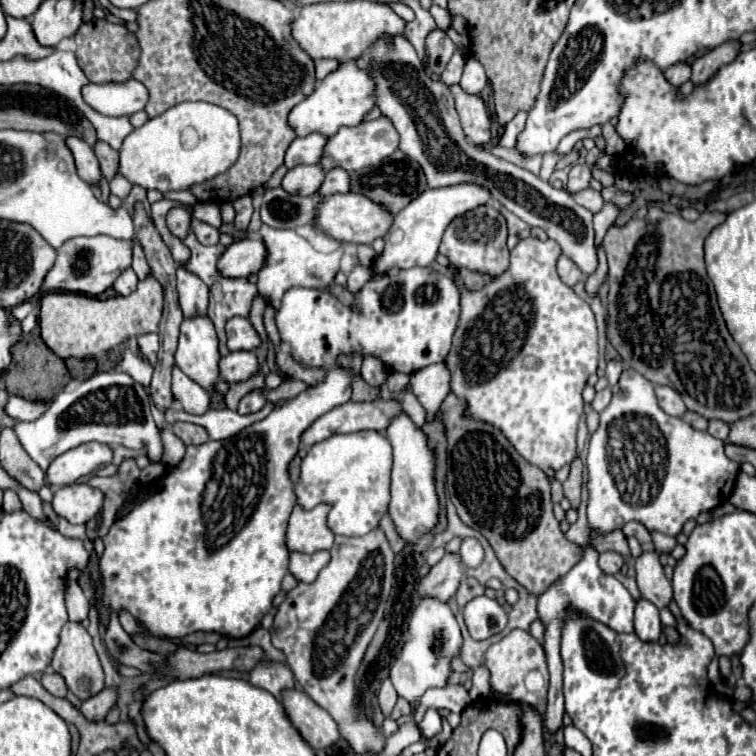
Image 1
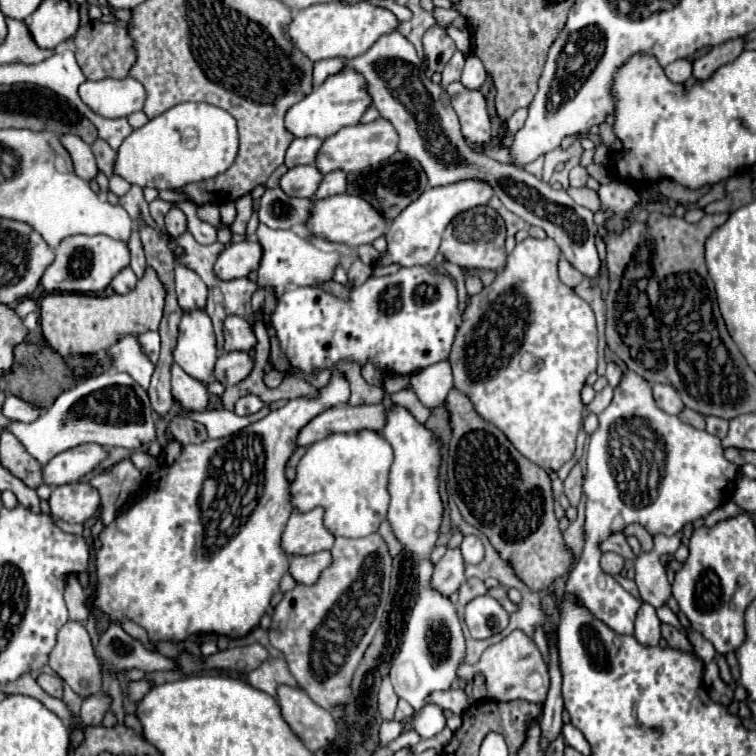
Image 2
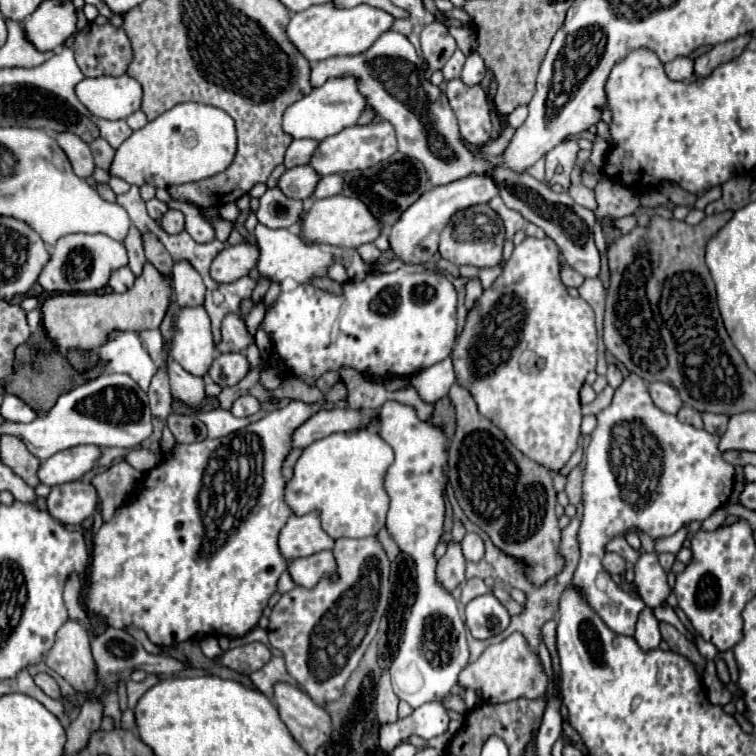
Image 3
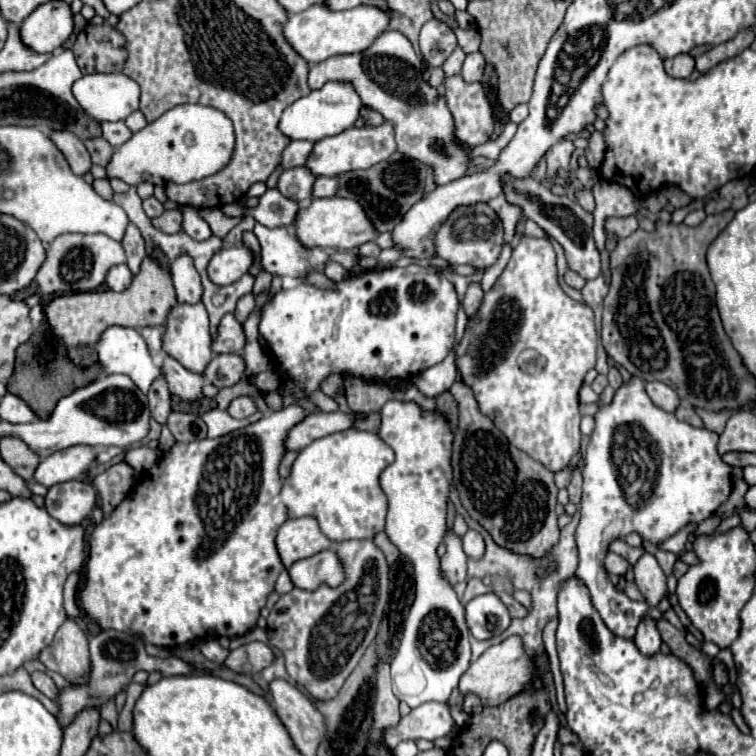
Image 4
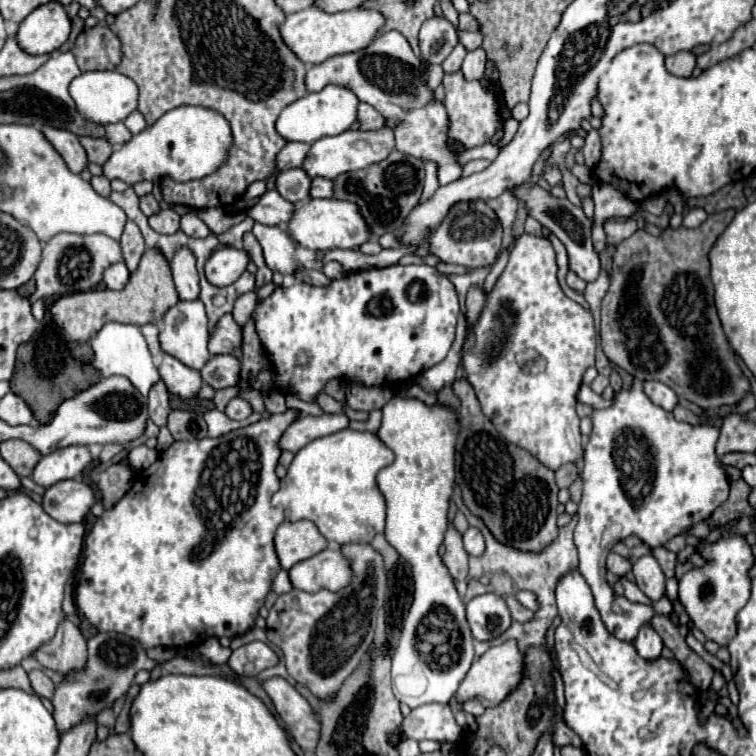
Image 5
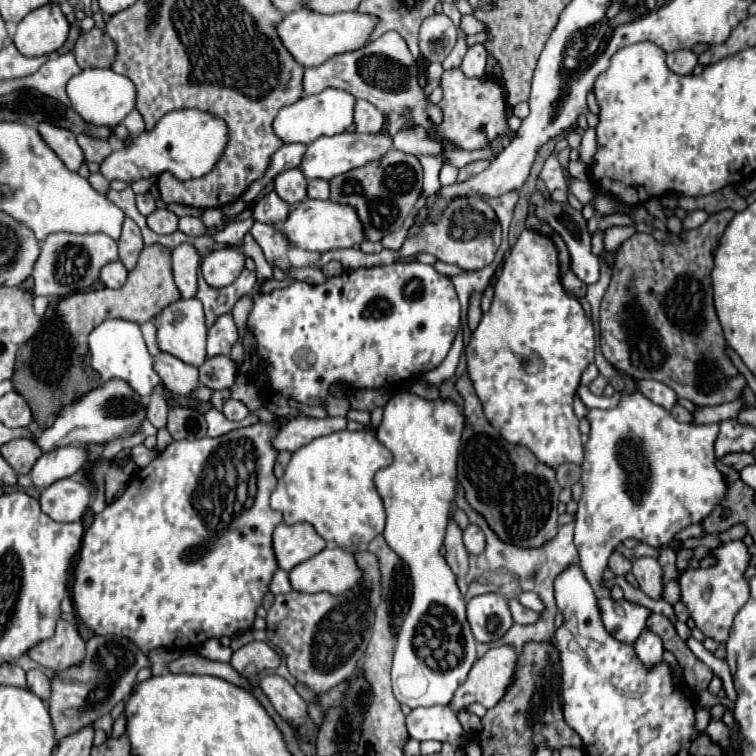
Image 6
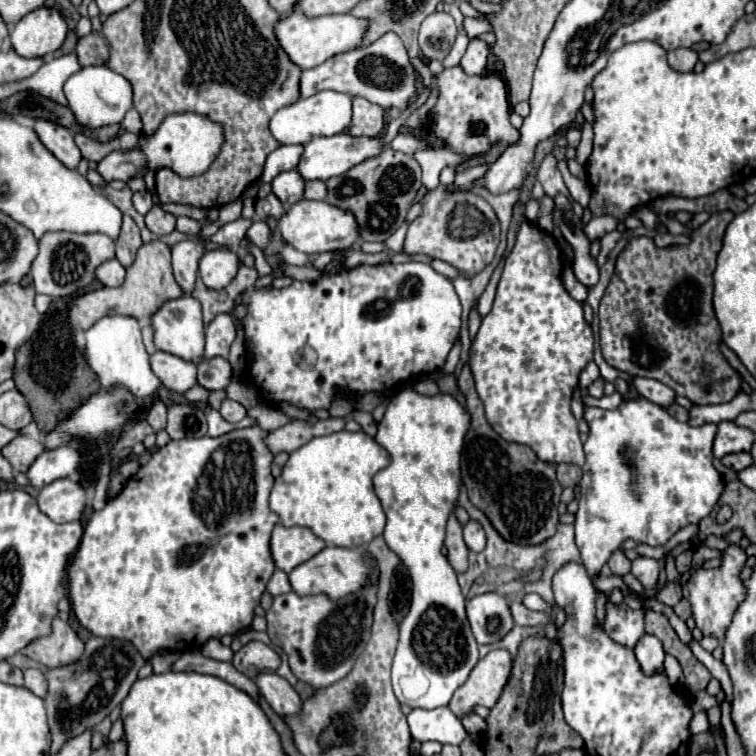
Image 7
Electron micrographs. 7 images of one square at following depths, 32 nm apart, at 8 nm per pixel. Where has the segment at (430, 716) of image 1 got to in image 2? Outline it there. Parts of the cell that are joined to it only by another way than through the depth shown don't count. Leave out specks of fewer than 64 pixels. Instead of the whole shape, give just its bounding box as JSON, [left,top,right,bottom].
[408,706,446,738]

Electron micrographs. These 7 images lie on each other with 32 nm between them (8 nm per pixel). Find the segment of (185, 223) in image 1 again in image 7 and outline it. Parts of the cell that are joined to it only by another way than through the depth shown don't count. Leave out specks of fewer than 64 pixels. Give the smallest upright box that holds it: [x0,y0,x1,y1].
[146,206,176,234]

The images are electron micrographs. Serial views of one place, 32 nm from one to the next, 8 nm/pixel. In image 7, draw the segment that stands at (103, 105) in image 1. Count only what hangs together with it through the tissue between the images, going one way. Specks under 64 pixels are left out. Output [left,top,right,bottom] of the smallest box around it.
[64,66,134,128]

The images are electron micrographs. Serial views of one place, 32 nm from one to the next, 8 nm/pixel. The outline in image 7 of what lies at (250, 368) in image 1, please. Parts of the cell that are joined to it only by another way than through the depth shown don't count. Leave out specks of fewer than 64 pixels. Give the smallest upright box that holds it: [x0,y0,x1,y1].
[198,358,232,390]

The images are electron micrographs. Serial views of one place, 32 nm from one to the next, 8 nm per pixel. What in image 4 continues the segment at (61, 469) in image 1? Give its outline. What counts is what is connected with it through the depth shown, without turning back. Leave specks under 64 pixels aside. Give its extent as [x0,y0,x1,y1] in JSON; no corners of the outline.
[36,446,96,486]

